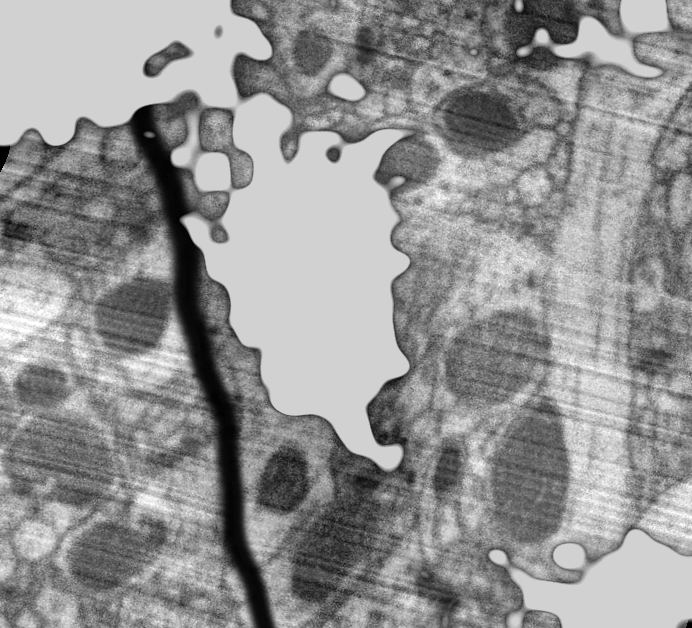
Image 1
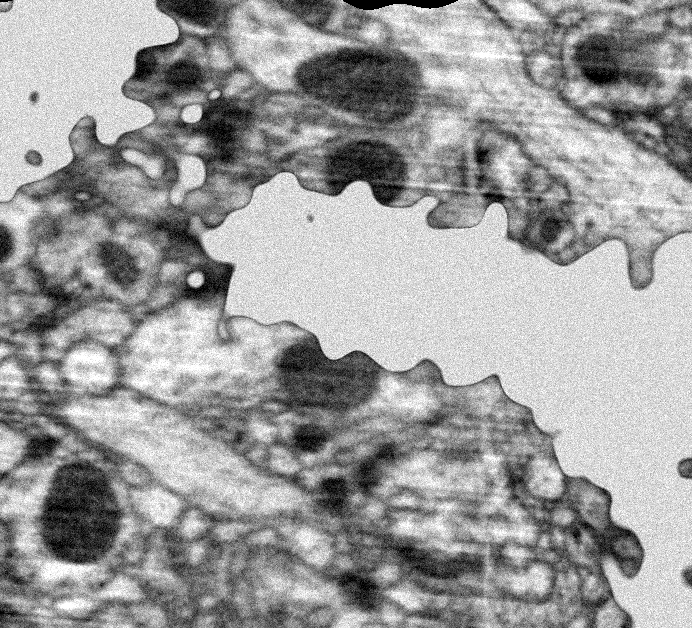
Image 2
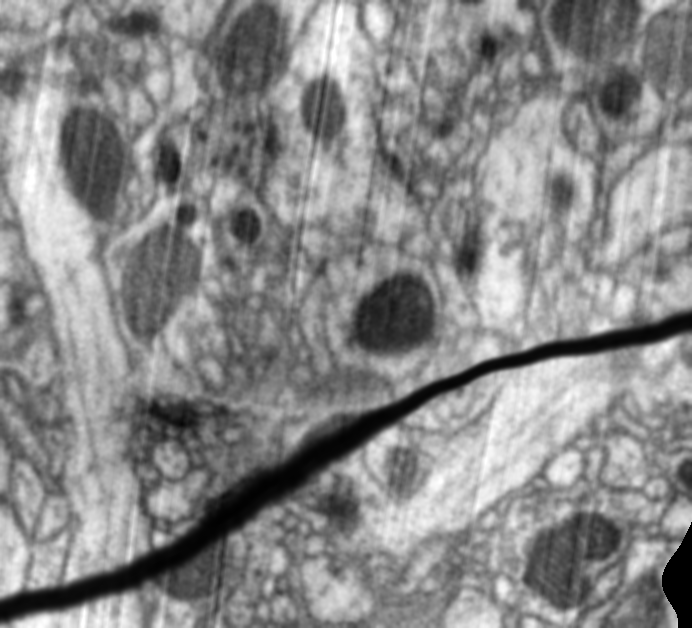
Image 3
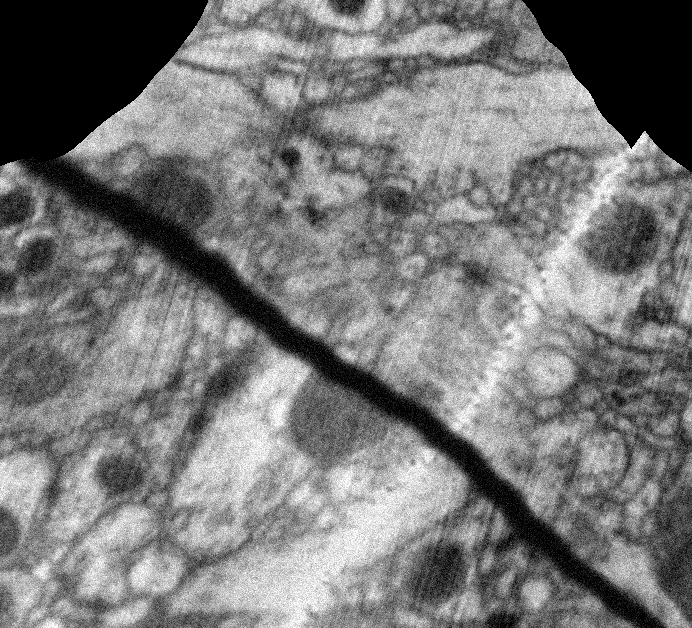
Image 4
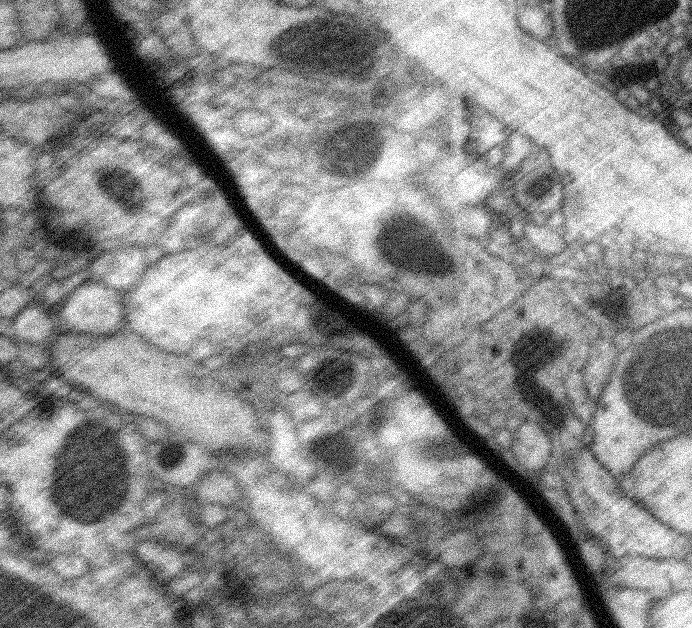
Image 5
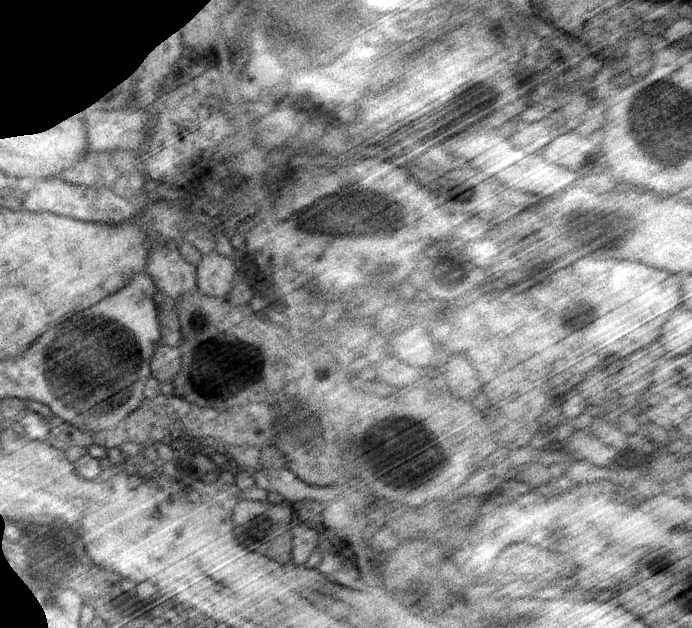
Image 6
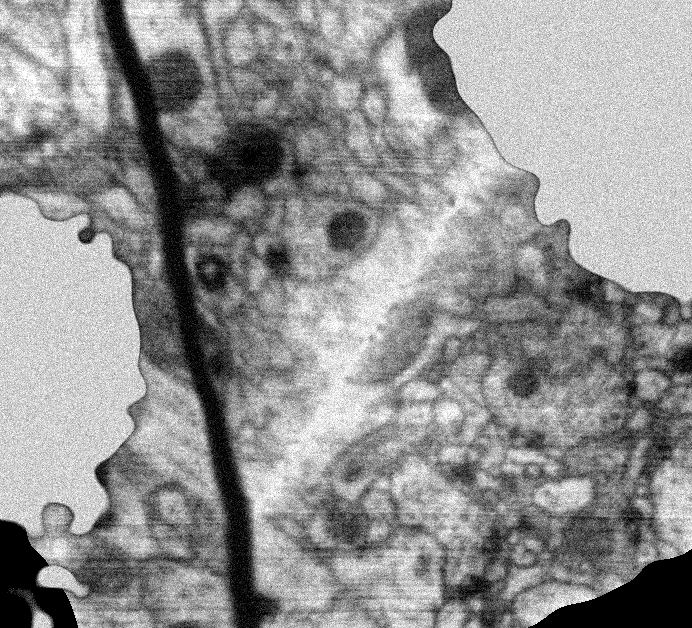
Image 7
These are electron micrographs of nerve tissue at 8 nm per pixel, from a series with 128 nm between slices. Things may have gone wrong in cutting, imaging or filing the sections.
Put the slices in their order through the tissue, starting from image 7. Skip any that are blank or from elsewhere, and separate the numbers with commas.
7, 1, 3, 6, 5, 2, 4

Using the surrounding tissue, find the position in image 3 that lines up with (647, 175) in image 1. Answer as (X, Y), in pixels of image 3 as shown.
(69, 489)

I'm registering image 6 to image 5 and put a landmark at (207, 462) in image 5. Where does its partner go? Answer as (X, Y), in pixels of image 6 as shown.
(553, 161)

